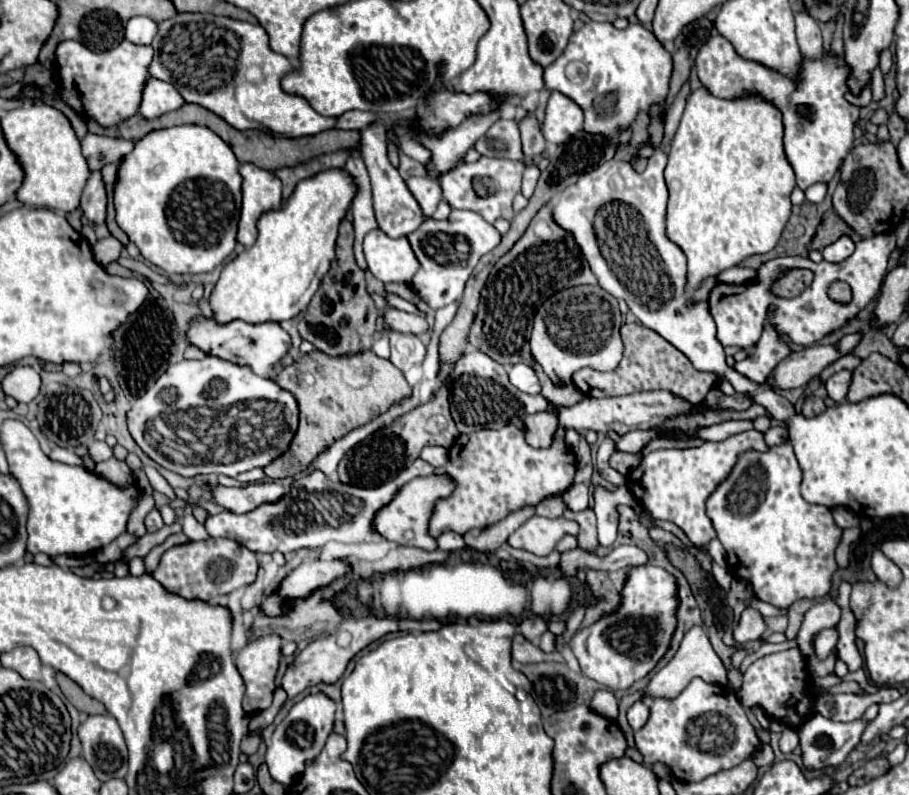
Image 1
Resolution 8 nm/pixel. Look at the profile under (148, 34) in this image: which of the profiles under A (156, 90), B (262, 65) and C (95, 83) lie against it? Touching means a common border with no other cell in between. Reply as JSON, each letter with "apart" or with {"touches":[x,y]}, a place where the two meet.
{"A":"apart","B":{"touches":[155,33]},"C":{"touches":[136,43]}}

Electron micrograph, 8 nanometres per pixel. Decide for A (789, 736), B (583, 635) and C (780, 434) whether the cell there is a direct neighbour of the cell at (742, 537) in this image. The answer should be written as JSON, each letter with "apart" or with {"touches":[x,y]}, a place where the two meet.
{"A":"apart","B":"apart","C":{"touches":[779,445]}}

